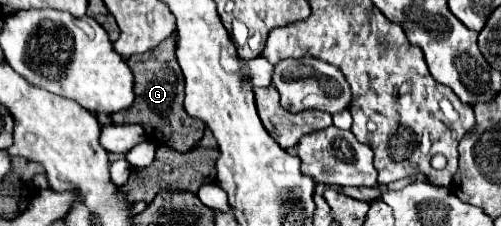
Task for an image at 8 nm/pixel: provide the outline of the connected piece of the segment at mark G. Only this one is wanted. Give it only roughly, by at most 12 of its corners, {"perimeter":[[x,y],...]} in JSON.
{"perimeter":[[177,33],[127,59],[135,103],[113,123],[189,151],[205,125],[183,109]]}

